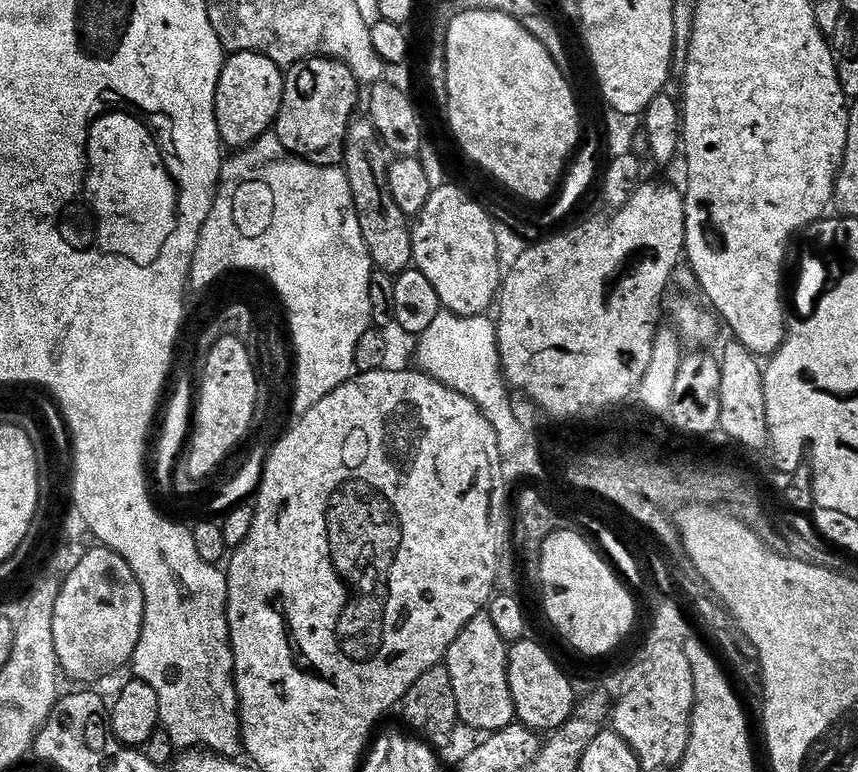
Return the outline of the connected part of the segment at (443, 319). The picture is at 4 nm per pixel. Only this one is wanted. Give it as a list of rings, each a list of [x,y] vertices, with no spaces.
[[[447,310],[441,311],[430,328],[417,337],[414,362],[419,371],[479,405],[486,420],[494,426],[500,456],[507,460],[529,445],[530,432],[518,422],[513,399],[508,398],[509,389],[500,354],[499,327],[489,318],[486,314],[459,316]]]

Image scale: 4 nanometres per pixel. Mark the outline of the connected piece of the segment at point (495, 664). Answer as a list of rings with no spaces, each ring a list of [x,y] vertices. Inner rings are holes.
[[[480,628],[473,632],[470,640],[466,640],[462,638],[452,644],[444,659],[444,665],[449,670],[455,686],[458,718],[462,724],[484,730],[483,733],[495,733],[513,725],[517,717],[509,680],[508,648],[504,638],[494,628]],[[474,654],[488,657],[488,664],[482,665],[480,670],[474,670]]]

